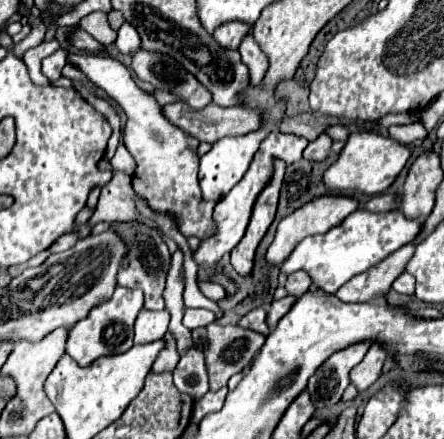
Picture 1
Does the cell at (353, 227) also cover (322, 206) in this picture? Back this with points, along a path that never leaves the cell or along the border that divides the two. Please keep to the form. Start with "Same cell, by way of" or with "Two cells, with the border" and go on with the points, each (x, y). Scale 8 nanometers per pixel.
Two cells, with the border (292, 252), (304, 238), (329, 232), (332, 228), (343, 224), (344, 220), (347, 220), (347, 217), (352, 212), (359, 210), (360, 206)

